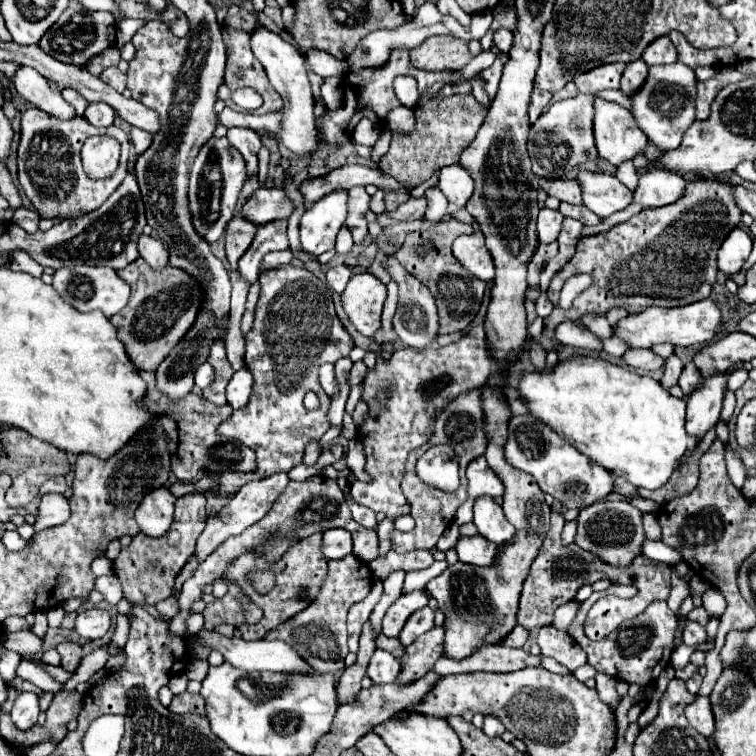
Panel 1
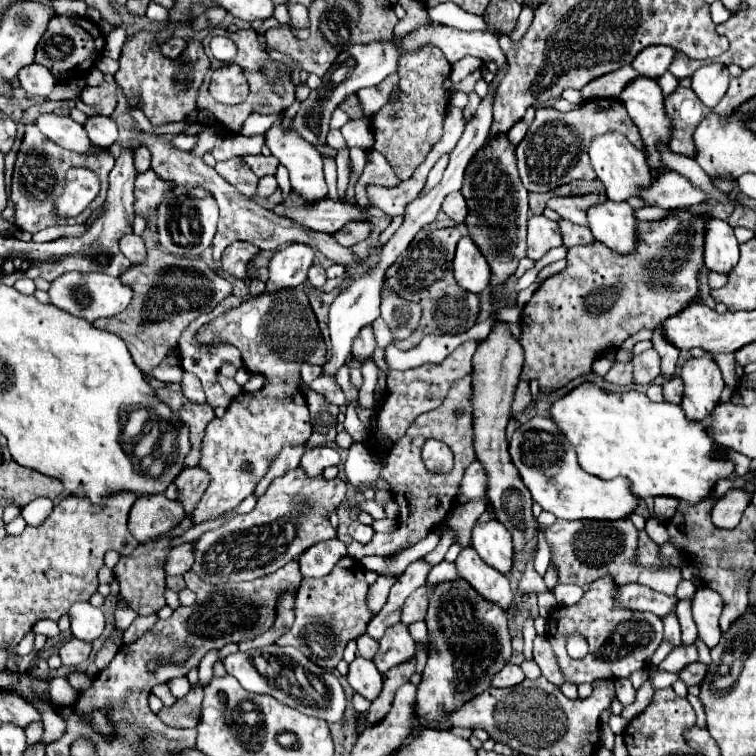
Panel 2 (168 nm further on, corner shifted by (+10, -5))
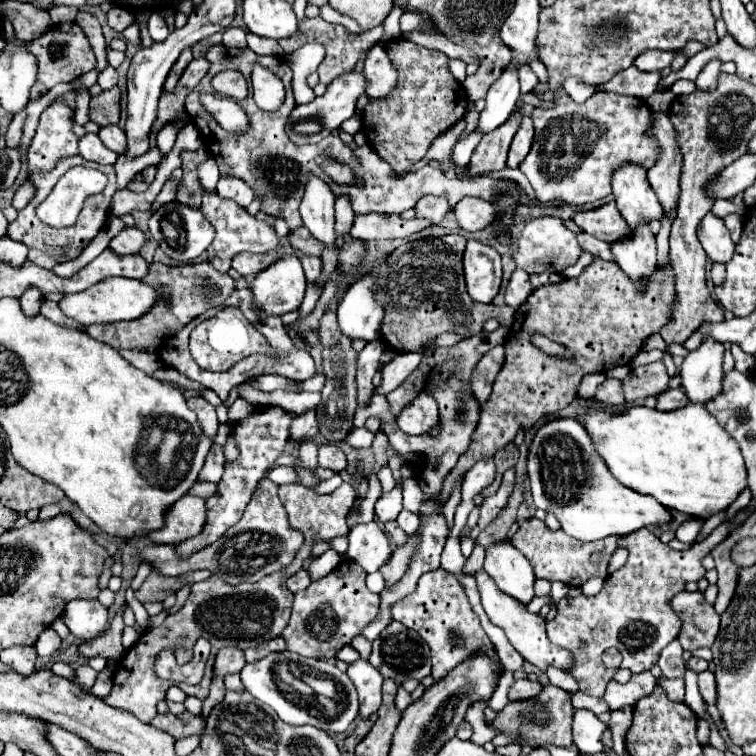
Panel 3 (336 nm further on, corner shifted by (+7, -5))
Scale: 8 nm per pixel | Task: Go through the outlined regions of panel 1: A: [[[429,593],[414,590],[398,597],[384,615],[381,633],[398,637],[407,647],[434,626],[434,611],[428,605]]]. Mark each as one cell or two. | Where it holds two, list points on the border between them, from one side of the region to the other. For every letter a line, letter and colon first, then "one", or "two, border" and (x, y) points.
A: two, border (426, 606), (419, 607), (406, 620), (398, 636)

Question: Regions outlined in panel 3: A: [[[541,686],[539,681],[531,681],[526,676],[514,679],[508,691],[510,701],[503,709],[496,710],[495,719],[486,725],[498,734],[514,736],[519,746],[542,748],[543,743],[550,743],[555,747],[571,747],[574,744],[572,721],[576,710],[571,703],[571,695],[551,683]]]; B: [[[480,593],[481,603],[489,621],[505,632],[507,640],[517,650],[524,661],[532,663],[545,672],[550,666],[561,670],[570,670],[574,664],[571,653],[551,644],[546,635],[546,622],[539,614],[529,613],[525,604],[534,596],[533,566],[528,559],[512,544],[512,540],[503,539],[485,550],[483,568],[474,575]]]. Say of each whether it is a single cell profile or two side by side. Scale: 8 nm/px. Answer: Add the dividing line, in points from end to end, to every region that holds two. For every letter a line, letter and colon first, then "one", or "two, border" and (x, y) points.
A: two, border (542, 687), (531, 699), (510, 700)
B: two, border (482, 570), (504, 592), (524, 604)

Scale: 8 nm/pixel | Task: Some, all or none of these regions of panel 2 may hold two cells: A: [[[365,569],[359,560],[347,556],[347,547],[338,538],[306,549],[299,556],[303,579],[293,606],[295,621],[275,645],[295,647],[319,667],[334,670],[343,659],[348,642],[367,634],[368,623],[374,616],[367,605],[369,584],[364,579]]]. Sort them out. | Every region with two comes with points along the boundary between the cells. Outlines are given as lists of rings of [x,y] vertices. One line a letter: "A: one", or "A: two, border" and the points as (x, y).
A: two, border (346, 556), (342, 556), (333, 565), (331, 570), (323, 576), (303, 578)

